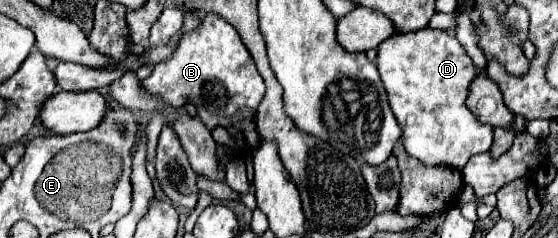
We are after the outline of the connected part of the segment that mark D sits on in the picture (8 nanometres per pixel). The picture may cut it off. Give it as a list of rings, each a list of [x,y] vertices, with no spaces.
[[[423,28],[417,32],[391,36],[379,46],[377,52],[377,68],[387,90],[391,110],[403,130],[405,150],[409,156],[421,160],[423,164],[449,164],[461,170],[471,156],[483,154],[491,148],[493,128],[481,124],[475,114],[465,106],[465,100],[469,96],[469,84],[475,80],[477,70],[455,36],[445,30]]]

